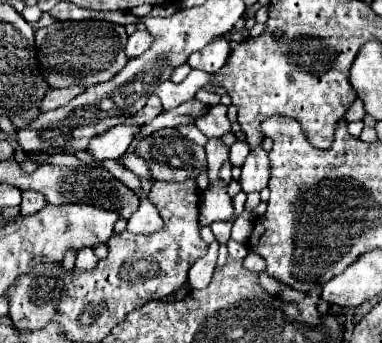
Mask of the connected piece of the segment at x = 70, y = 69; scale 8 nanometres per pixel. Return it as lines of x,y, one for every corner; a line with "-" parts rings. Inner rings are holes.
60,21
36,31
36,49
40,49
40,65
48,85
94,85
112,79
126,65
126,39
126,29
108,21

